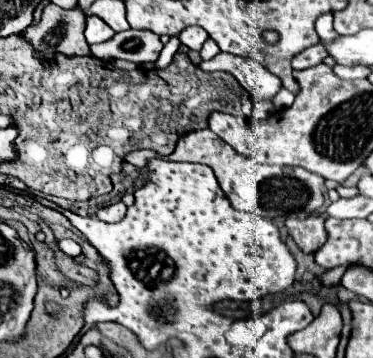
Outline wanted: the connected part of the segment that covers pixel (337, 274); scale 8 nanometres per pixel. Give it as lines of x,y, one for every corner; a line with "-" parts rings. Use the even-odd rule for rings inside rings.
336,267
326,270
319,278
324,286
333,287
336,286
336,283
340,283
340,277
342,277
342,275
344,275
342,267

